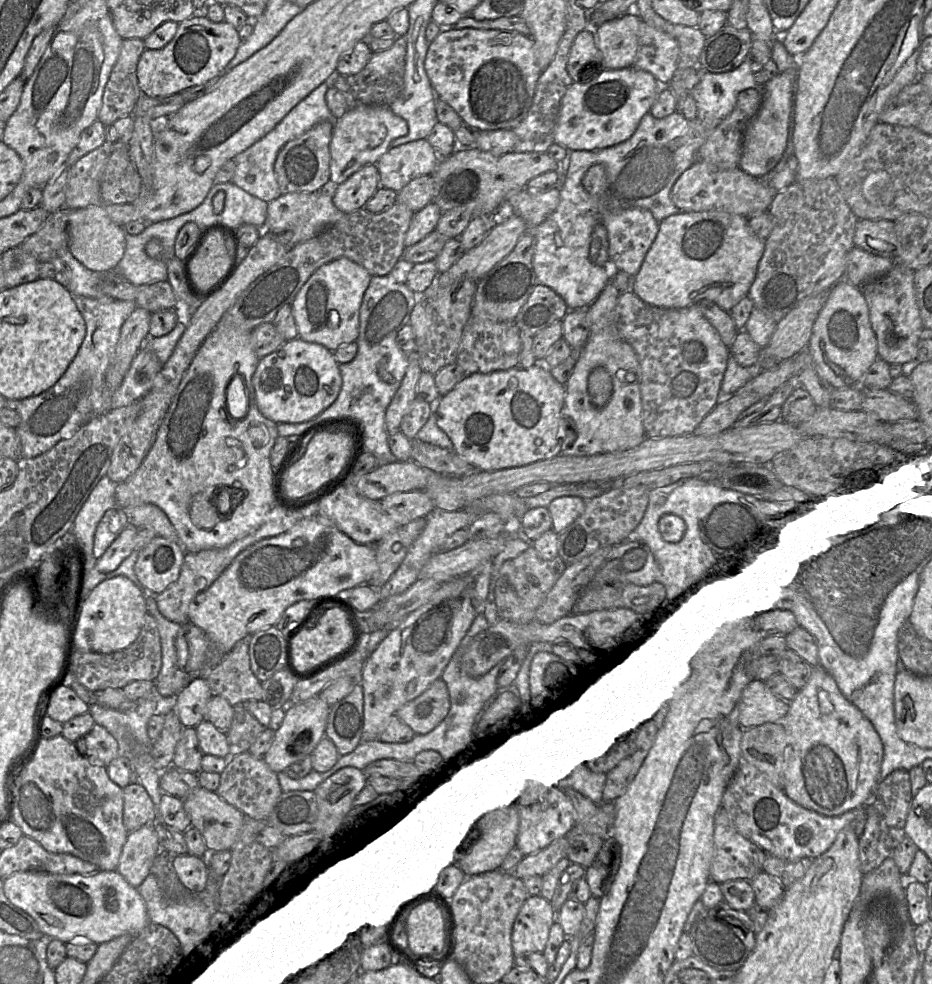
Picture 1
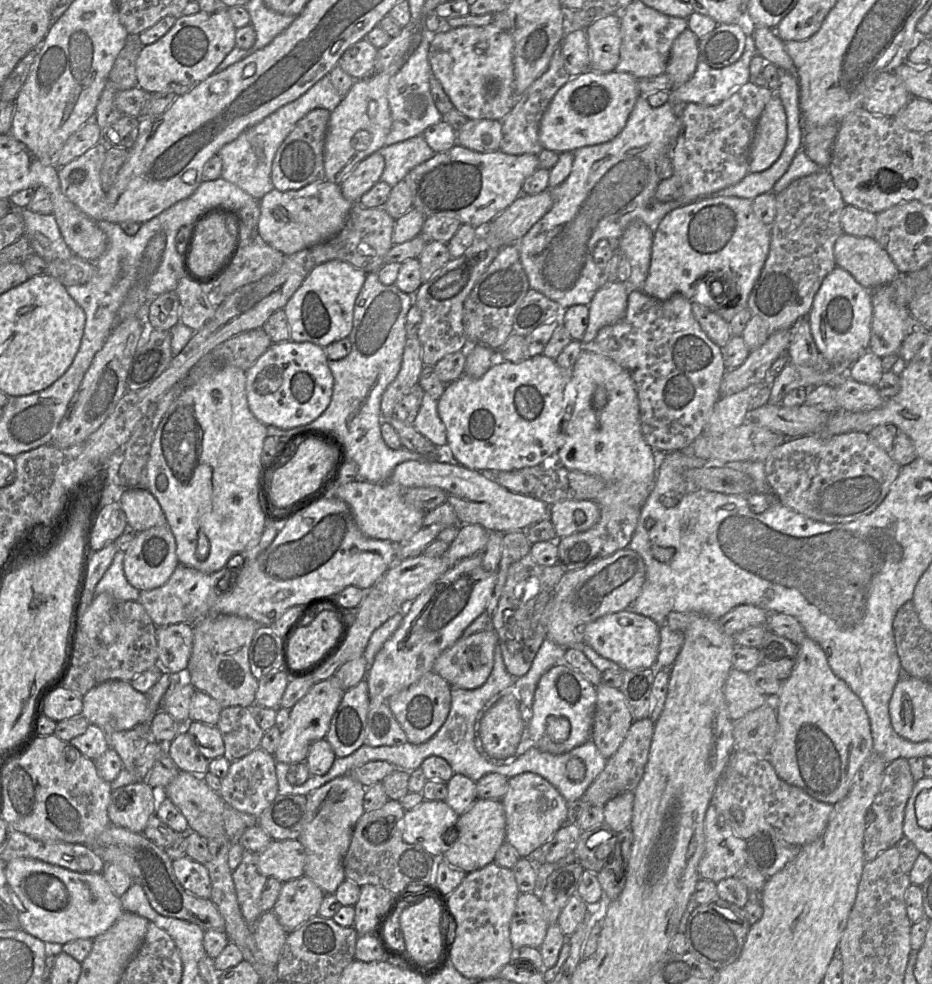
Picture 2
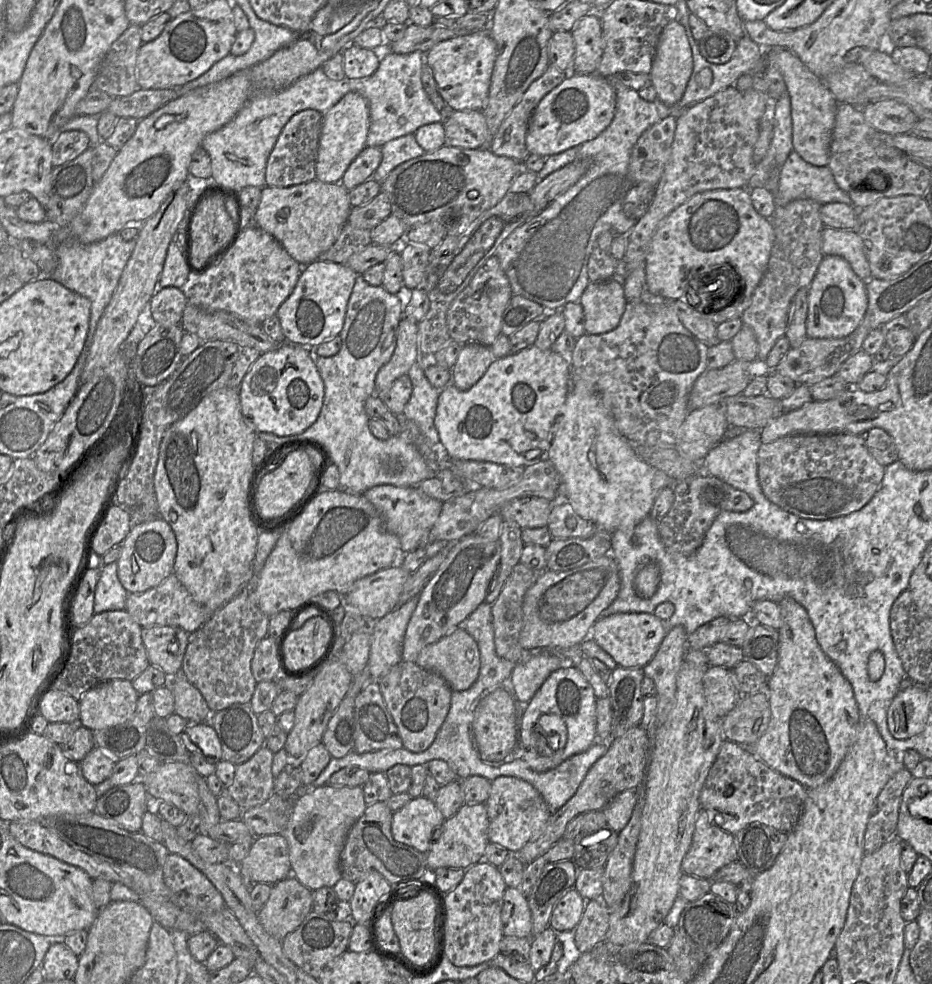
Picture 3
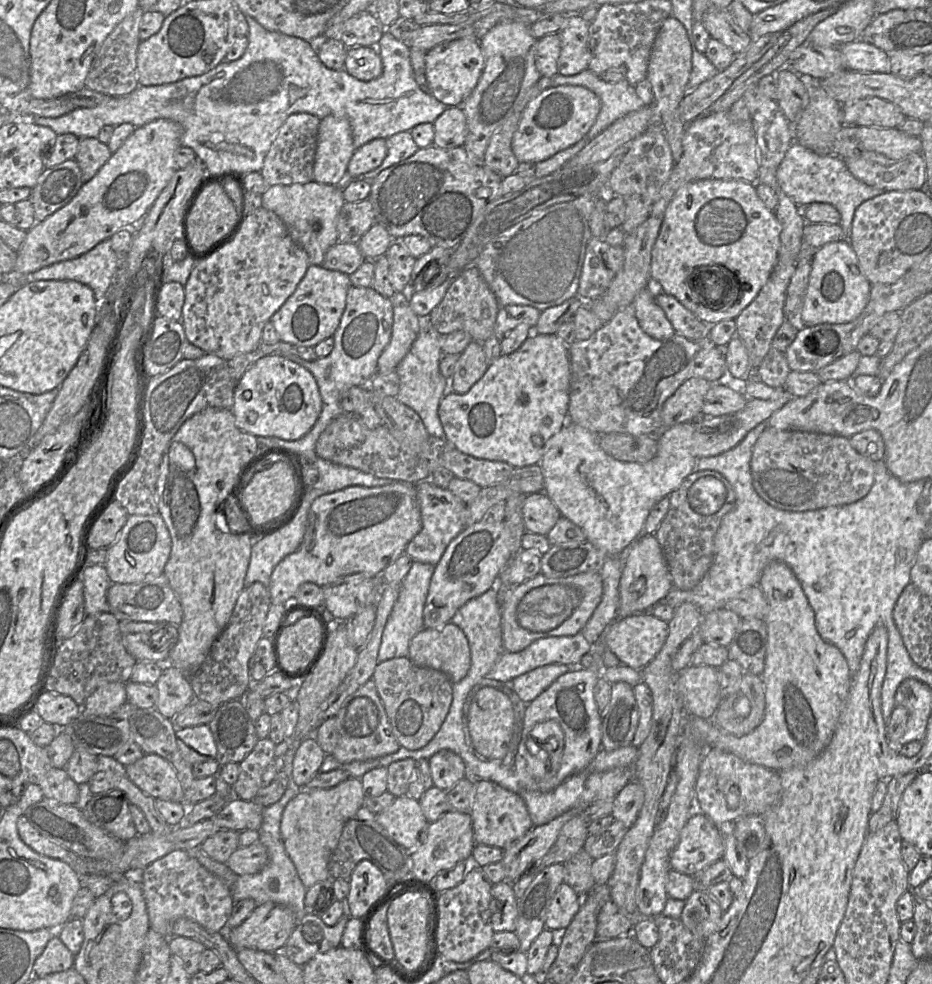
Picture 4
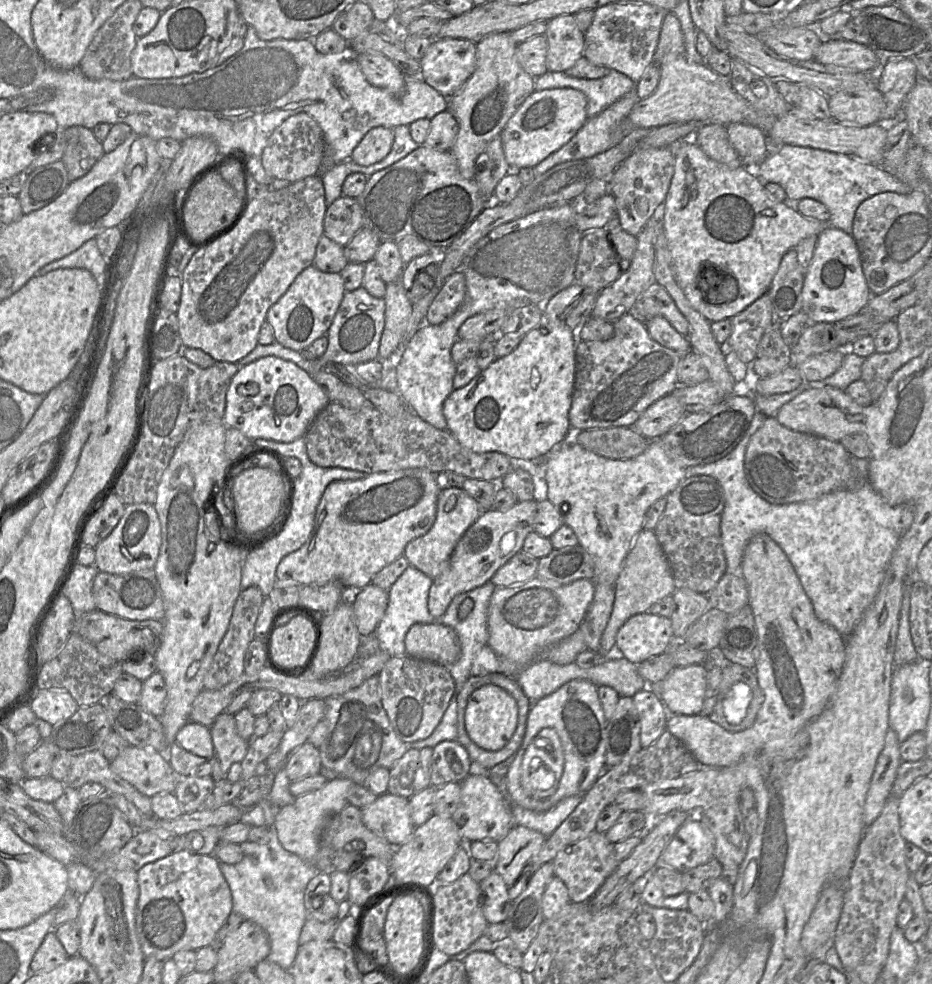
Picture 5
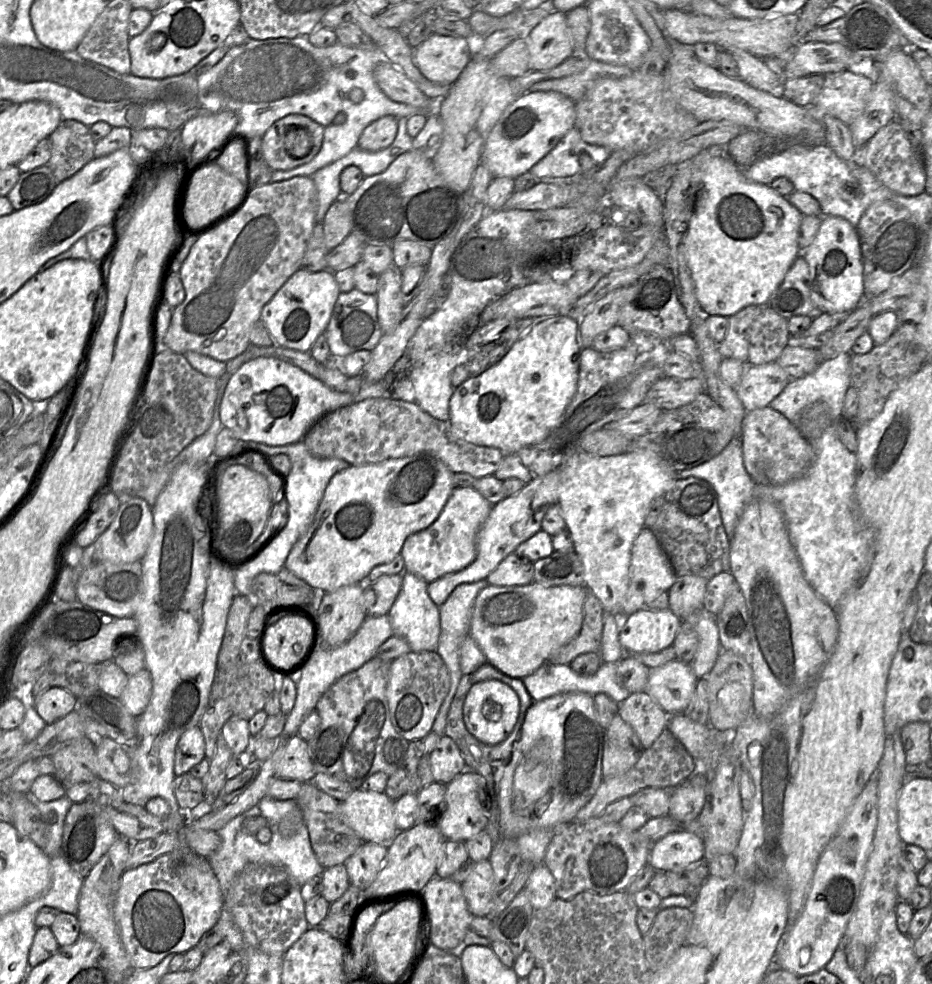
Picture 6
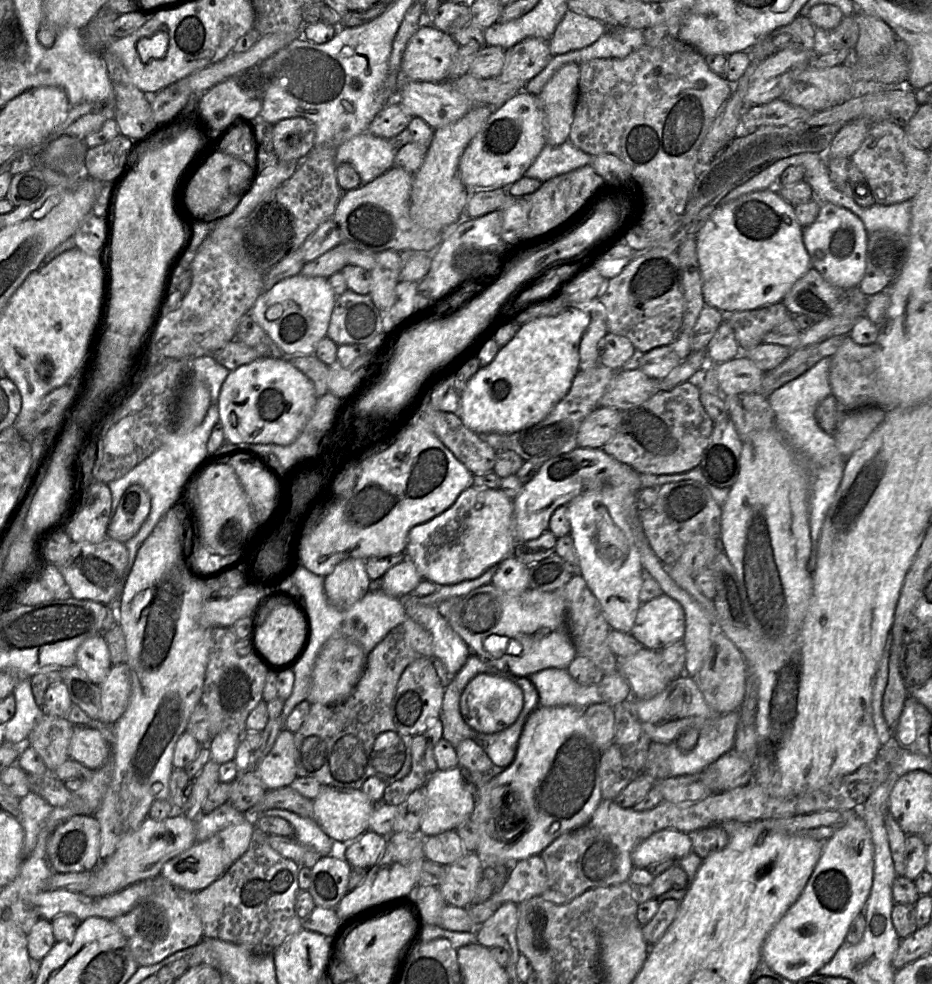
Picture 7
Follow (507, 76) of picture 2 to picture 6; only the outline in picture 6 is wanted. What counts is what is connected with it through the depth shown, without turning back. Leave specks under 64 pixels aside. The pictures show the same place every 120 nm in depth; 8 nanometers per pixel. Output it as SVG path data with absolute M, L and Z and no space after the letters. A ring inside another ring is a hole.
M432 33L413 48L414 63L428 80L452 85L474 56L473 40Z

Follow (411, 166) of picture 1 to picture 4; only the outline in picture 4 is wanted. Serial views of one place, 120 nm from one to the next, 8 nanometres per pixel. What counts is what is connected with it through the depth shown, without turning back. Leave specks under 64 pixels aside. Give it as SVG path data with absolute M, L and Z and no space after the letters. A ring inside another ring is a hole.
M410 131L400 132L386 139L386 147L387 154L380 166L366 174L361 175L356 179L352 179L351 177L349 177L346 172L345 177L339 184L335 185L335 187L338 187L343 191L344 188L349 184L349 182L353 180L363 180L371 186L374 179L382 171L400 163L401 161L408 159L419 149L413 141Z

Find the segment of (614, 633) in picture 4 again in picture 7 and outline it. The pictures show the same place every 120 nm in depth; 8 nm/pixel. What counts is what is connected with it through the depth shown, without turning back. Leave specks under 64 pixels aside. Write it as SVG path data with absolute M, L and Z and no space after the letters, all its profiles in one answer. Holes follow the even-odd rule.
M664 593L638 609L630 634L649 650L662 650L682 641L685 614L681 605Z

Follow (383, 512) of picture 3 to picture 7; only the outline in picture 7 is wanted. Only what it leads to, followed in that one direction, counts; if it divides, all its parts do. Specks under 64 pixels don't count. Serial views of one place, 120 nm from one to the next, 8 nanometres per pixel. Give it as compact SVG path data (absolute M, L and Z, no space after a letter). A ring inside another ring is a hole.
M472 486L463 490L442 514L414 526L408 533L404 554L411 560L423 580L437 586L453 585L481 576L485 571L512 555L516 545L513 525L513 500L499 489Z

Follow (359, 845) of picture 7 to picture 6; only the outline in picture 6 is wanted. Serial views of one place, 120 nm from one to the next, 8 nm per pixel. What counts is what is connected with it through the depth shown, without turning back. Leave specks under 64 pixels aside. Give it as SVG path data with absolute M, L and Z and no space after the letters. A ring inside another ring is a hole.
M364 842L345 862L350 884L361 891L377 877L388 853L388 844Z

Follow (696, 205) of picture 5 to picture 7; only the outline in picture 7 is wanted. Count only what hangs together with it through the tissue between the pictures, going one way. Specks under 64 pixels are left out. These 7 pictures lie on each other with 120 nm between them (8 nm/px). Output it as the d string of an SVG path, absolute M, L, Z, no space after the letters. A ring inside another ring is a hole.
M777 188L751 192L717 207L696 234L704 304L728 313L782 302L794 283L812 268L802 231L794 206L780 196Z

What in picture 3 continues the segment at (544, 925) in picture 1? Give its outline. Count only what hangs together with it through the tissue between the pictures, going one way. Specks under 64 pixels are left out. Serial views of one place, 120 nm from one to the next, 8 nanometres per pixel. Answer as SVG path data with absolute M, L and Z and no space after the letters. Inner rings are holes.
M507 887L503 896L501 921L504 936L532 938L532 918L526 895Z

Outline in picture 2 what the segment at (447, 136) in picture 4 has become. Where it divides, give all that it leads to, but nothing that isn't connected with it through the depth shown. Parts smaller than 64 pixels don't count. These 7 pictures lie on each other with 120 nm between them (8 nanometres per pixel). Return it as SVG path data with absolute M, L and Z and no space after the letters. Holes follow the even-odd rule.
M469 120L456 134L457 144L467 149L489 153L498 151L502 140L502 125L498 120Z

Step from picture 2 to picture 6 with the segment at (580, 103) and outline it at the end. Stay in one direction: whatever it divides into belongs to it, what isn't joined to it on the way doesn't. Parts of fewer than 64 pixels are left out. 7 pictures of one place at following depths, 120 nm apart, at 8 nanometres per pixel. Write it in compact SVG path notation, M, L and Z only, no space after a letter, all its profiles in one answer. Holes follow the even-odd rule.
M526 92L512 102L490 131L481 163L493 178L512 179L528 172L575 127L576 103L559 92Z

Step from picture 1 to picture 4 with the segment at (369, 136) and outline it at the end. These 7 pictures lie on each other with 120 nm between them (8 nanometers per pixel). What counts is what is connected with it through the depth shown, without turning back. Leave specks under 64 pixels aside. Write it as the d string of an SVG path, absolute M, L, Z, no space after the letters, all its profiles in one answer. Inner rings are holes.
M332 115L323 118L318 129L313 181L331 186L339 184L354 152L349 120Z

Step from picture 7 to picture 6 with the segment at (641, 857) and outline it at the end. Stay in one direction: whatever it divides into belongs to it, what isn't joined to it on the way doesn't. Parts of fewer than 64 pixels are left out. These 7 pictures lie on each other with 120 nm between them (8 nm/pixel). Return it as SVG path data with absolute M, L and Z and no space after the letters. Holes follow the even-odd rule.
M680 829L668 833L651 846L647 864L656 871L676 871L701 861L704 855L702 837Z

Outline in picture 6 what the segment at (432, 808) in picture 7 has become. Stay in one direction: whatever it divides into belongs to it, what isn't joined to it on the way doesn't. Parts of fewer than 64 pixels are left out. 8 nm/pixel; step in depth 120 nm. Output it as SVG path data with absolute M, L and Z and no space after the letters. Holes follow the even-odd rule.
M466 769L446 785L443 812L435 823L447 840L467 841L486 829L487 814L479 800L484 778Z

